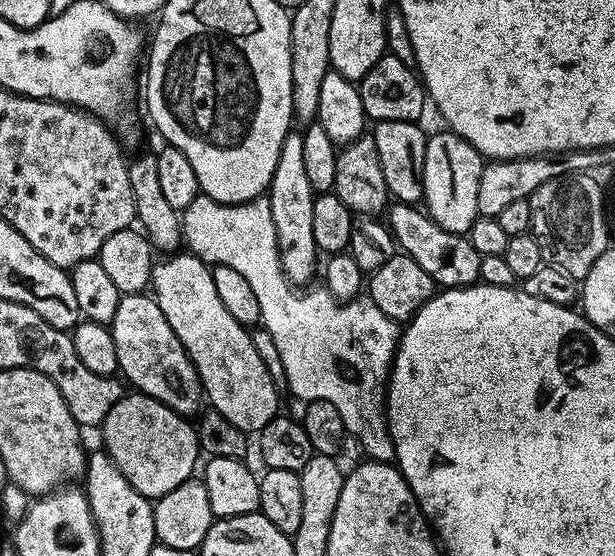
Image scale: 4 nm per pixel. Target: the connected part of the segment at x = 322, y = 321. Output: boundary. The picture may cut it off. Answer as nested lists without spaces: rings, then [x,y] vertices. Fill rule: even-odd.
[[[197,195],[181,216],[181,233],[184,246],[192,254],[210,265],[236,269],[251,284],[251,290],[259,301],[260,326],[265,327],[271,337],[275,337],[275,349],[279,349],[279,358],[283,360],[287,391],[301,400],[308,397],[331,401],[331,405],[339,409],[339,417],[343,417],[346,432],[361,442],[362,449],[369,454],[366,456],[378,463],[393,463],[395,445],[389,436],[389,424],[383,408],[389,369],[393,366],[393,355],[397,352],[398,324],[389,319],[387,313],[383,313],[383,309],[379,309],[379,305],[375,305],[375,301],[368,297],[351,299],[347,305],[342,305],[324,286],[318,285],[314,291],[305,291],[309,289],[298,289],[290,283],[281,268],[268,198],[252,199],[246,203],[220,203],[206,195]]]

